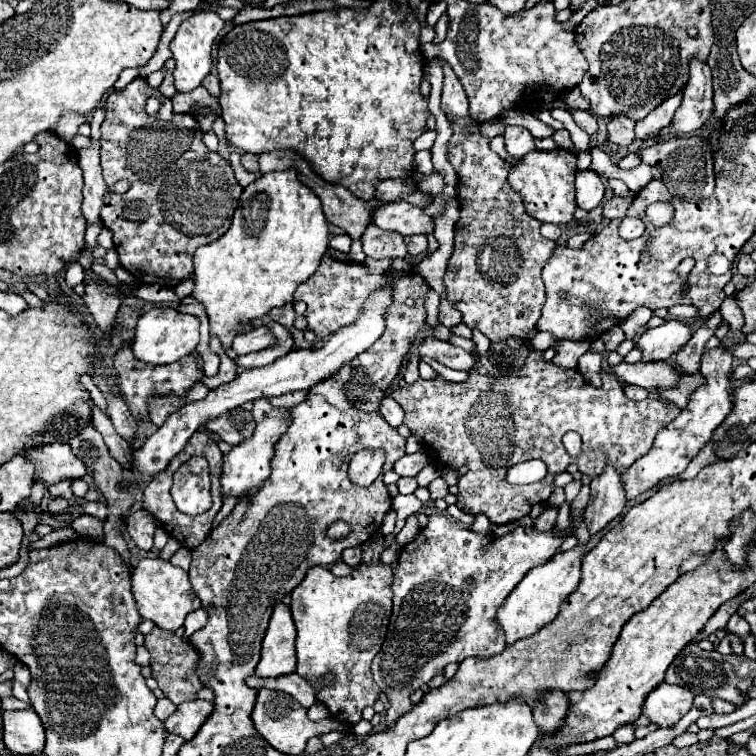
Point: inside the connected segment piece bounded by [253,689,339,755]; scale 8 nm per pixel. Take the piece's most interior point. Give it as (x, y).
(277, 716)

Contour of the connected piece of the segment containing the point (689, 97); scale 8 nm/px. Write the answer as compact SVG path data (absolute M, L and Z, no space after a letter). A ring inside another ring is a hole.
M691 61L689 81L683 89L683 103L675 113L673 129L677 133L693 133L705 125L713 113L711 69L703 61Z

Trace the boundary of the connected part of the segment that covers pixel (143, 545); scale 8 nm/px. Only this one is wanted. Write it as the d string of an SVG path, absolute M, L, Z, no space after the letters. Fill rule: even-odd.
M141 509L133 511L127 517L127 533L135 541L135 545L143 551L151 551L153 547L153 533L155 533L155 521L147 517Z

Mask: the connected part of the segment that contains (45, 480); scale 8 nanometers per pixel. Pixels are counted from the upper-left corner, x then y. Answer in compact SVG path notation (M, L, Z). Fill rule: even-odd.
M51 443L43 449L27 451L25 457L35 463L33 483L43 483L45 487L61 479L79 479L87 473L83 461L79 461L71 453L69 443L61 443L61 445Z

